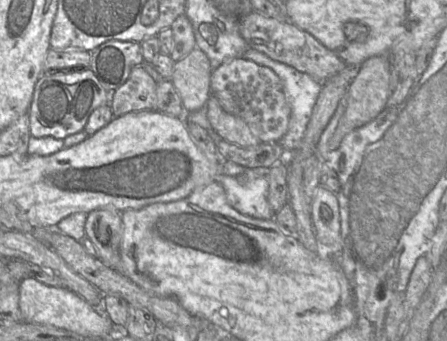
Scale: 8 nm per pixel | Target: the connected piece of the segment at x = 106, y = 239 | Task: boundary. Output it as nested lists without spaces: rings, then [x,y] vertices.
[[[105,208],[87,213],[85,234],[96,249],[100,260],[107,267],[120,271],[120,245],[123,234],[121,214]]]

